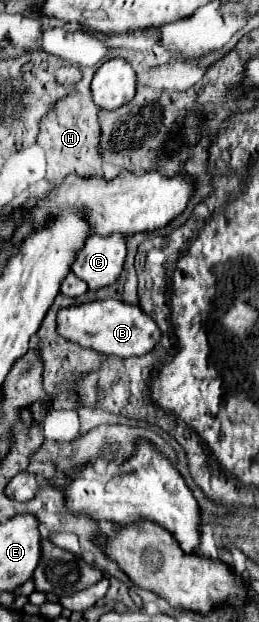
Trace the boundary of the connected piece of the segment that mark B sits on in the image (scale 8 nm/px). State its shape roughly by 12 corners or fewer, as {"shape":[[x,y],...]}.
{"shape":[[113,298],[61,308],[57,334],[119,358],[161,338],[139,306]]}

